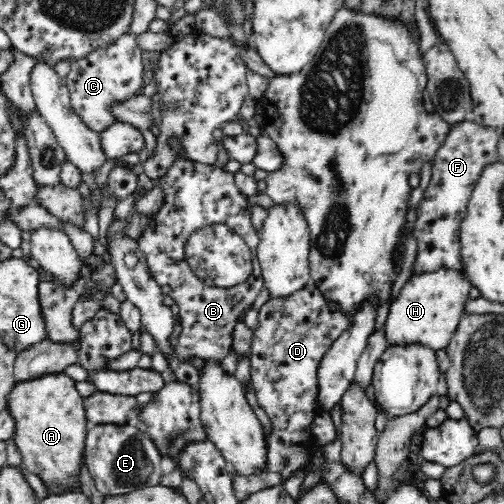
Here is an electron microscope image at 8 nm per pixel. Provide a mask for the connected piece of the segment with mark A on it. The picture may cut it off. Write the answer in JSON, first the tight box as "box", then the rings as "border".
{"box":[8,372,90,495],"border":[[[64,372],[47,374],[36,380],[16,382],[8,398],[8,410],[16,421],[14,441],[22,456],[21,466],[30,474],[36,474],[42,479],[48,493],[54,495],[79,492],[82,488],[80,474],[82,474],[82,466],[86,464],[85,440],[90,424],[86,418],[84,397],[78,393],[75,384],[76,382]]]}

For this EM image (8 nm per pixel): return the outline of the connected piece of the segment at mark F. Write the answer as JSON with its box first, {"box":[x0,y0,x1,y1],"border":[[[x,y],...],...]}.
{"box":[414,117,499,275],"border":[[[469,117],[462,122],[454,123],[452,129],[448,139],[436,152],[435,158],[431,162],[430,182],[424,191],[423,199],[418,204],[418,207],[420,207],[420,214],[418,214],[416,228],[414,228],[414,236],[417,244],[417,254],[414,262],[414,272],[416,275],[427,273],[428,271],[435,271],[440,267],[452,269],[464,268],[459,243],[461,222],[466,216],[467,204],[469,203],[471,192],[480,178],[482,169],[489,162],[499,158],[499,152],[497,150],[499,137],[496,130],[493,130],[493,128],[480,126]]]}

